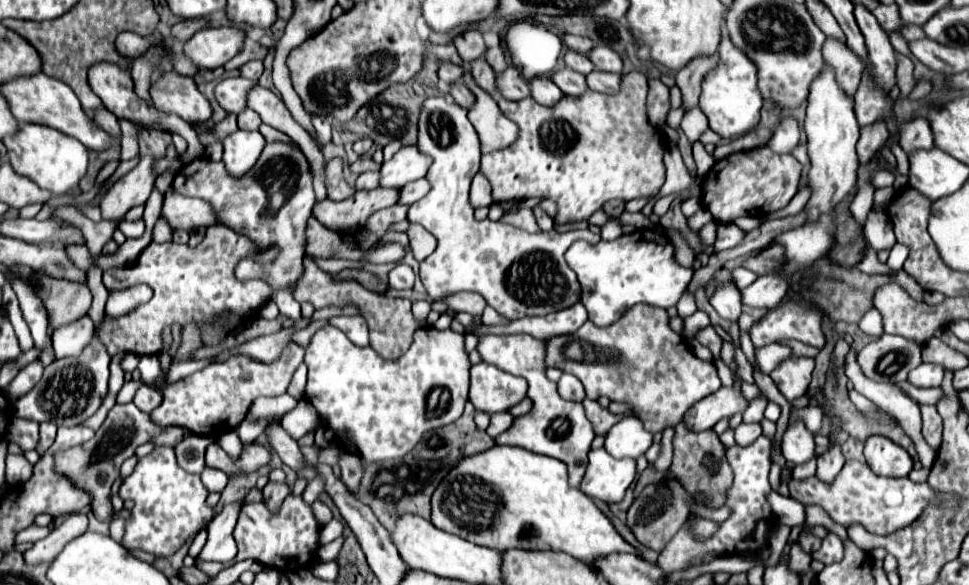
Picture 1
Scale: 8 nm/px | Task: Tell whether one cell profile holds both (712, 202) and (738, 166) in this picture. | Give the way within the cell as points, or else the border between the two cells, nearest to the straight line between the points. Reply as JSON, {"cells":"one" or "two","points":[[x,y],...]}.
{"cells":"one","points":[[724,182]]}

